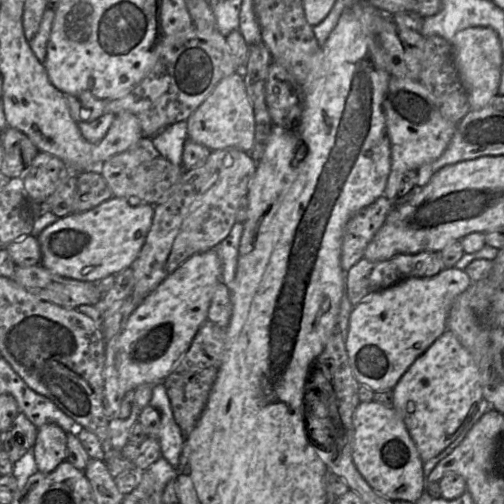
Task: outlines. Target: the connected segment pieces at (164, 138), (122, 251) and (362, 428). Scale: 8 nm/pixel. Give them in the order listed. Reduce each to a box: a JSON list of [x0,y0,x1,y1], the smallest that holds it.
[[151,121,187,165],[37,196,154,281],[352,400,426,502]]

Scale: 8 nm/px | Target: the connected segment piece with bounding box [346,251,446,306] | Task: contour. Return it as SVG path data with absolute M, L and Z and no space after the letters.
M422 251L414 254L399 254L391 259L373 261L366 258L359 260L346 274L346 291L351 303L360 303L367 295L388 288L410 277L430 277L438 274L445 267L442 255L437 251Z

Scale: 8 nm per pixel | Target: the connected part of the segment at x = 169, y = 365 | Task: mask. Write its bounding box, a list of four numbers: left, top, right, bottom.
[104,249,221,418]

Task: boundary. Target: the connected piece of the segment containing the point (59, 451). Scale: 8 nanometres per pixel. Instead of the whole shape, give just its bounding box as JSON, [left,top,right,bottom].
[32,423,67,472]

